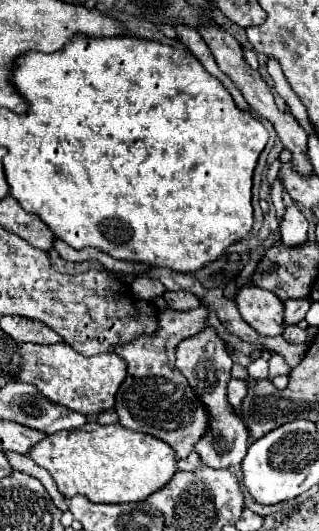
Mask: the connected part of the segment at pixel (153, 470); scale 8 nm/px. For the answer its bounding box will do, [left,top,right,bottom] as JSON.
[29,421,177,503]

